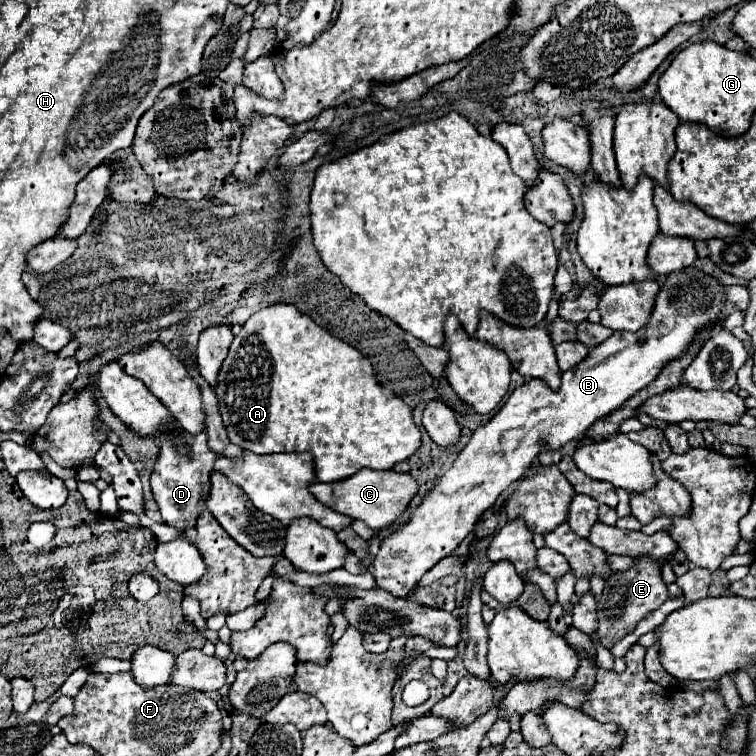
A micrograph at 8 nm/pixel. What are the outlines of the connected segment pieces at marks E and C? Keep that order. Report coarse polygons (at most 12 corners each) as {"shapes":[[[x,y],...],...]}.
{"shapes":[[[633,557],[597,601],[609,649],[667,599],[661,561]],[[361,469],[311,493],[371,529],[391,525],[417,491],[409,473]]]}

